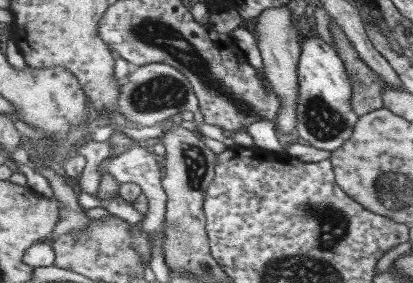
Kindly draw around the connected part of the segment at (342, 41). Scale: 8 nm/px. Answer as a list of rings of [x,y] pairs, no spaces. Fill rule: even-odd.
[[[330,18],[327,29],[332,38],[335,52],[343,62],[345,73],[352,86],[352,93],[350,93],[352,112],[360,117],[372,110],[383,108],[380,91],[388,84],[365,65],[334,19]]]

